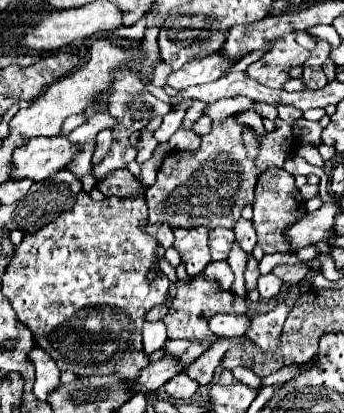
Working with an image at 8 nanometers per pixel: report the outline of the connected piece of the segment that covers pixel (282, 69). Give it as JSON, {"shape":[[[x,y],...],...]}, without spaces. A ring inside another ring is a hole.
{"shape":[[[295,33],[285,35],[279,41],[275,41],[273,49],[265,57],[247,67],[247,75],[259,81],[261,85],[281,89],[283,83],[289,79],[287,69],[303,65],[307,57],[309,51],[299,47],[299,43],[295,41]]]}

